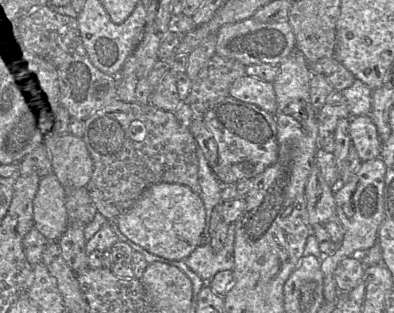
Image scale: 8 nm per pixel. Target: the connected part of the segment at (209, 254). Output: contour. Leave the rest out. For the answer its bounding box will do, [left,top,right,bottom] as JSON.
[183,223,235,282]

